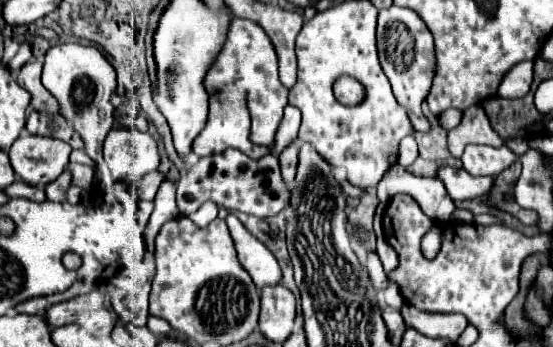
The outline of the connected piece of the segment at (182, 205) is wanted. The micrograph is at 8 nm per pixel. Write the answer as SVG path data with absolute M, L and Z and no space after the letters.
M227 149L225 153L199 159L177 183L176 201L181 215L195 213L205 201L213 201L227 211L241 211L259 219L279 215L289 205L291 189L285 185L279 169L279 159L265 155L261 159L245 157L239 149Z

